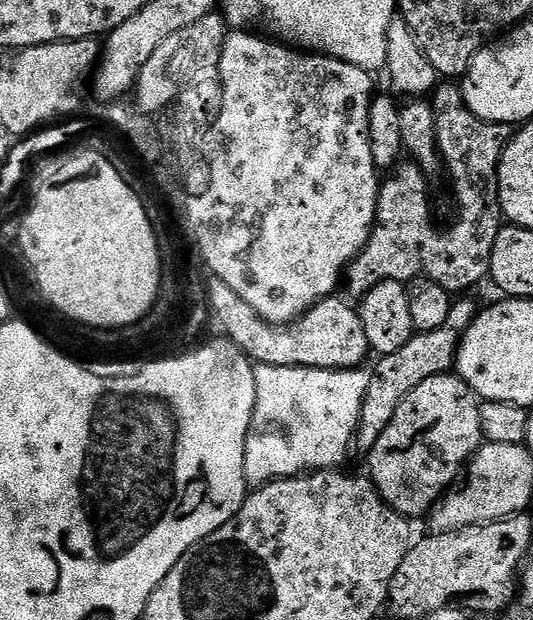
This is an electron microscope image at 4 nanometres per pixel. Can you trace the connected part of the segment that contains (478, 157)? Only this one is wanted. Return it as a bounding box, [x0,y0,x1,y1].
[347,82,515,296]

